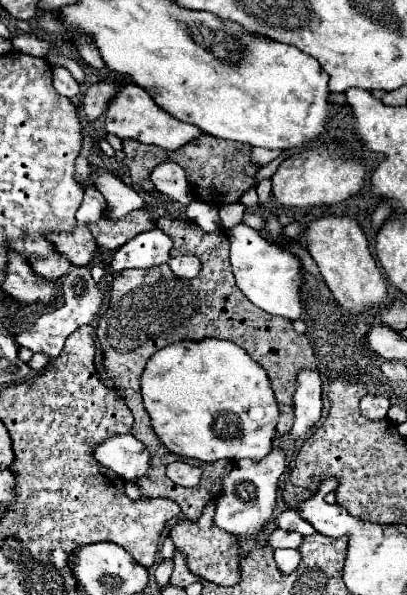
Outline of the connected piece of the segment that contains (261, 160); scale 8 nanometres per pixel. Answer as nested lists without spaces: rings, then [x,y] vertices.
[[[252,148],[250,150],[250,162],[254,162],[254,166],[264,166],[278,156],[280,156],[280,150],[266,150],[266,148]]]

